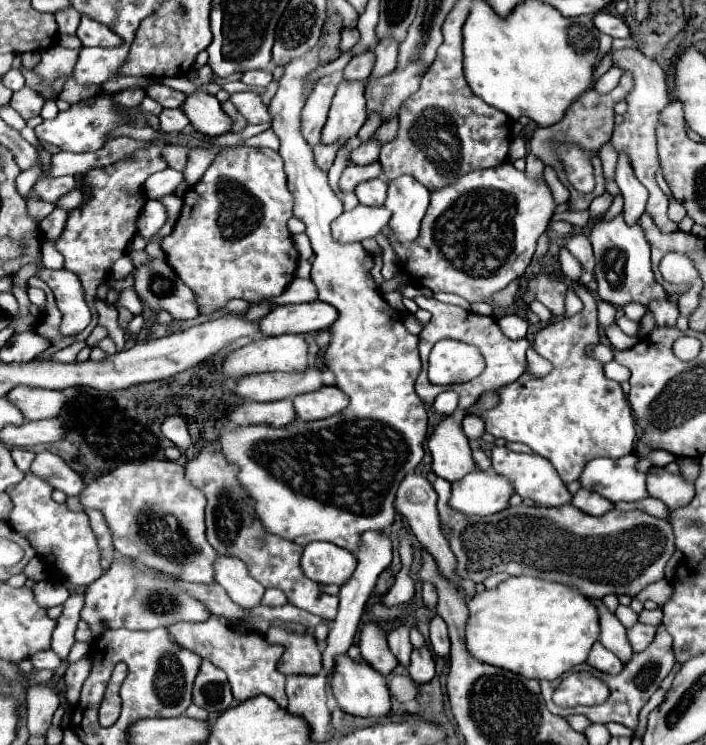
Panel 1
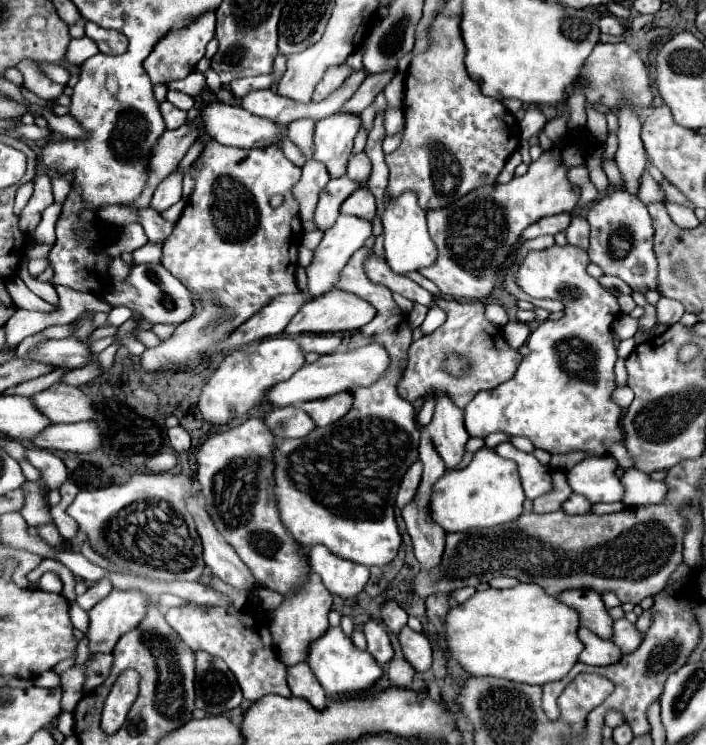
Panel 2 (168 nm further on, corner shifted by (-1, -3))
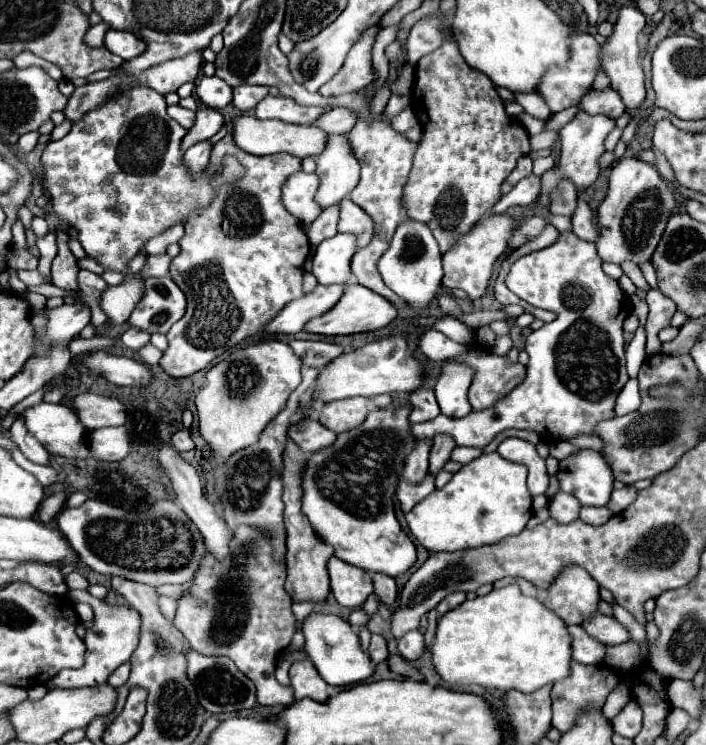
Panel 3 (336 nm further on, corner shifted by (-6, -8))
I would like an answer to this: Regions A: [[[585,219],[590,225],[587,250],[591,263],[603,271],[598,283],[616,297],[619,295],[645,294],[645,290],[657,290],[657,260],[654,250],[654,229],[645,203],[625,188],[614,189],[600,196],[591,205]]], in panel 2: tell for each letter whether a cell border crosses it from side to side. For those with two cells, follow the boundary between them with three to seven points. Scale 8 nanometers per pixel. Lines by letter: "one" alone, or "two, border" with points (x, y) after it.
A: two, border (603, 274), (613, 274), (619, 277), (634, 292)

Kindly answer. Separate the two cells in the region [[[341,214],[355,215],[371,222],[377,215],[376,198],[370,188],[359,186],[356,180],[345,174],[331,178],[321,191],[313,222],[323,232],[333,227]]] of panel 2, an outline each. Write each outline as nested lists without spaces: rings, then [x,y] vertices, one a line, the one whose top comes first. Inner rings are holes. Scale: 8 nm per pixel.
[[[348,175],[331,178],[319,195],[313,216],[315,226],[322,232],[333,227],[336,218],[341,215],[340,206],[358,188],[359,183],[350,179]]]
[[[359,186],[352,195],[340,206],[341,214],[355,215],[355,217],[372,222],[377,215],[376,198],[370,192],[370,188]]]

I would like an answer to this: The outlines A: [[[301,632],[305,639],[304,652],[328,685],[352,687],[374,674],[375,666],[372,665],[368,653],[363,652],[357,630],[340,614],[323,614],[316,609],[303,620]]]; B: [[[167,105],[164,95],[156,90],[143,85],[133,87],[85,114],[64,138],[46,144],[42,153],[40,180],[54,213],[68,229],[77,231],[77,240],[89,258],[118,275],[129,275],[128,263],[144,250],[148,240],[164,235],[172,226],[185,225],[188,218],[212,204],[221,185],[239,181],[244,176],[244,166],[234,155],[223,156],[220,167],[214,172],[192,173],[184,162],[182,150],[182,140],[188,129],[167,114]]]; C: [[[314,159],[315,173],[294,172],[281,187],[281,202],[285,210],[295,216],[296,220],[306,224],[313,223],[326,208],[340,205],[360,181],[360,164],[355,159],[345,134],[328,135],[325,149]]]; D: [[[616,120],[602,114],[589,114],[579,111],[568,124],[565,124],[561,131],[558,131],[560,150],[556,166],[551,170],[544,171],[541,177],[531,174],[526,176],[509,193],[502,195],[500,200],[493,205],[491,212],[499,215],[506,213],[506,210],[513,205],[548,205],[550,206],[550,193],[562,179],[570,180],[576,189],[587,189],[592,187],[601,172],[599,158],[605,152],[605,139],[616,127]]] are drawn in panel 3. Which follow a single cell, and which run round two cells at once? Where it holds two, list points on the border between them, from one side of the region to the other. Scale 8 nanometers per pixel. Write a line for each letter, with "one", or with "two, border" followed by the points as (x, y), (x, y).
A: one
B: one
C: two, border (314, 173), (318, 176), (319, 185), (313, 199), (322, 210)
D: two, border (540, 177), (541, 191), (535, 200), (535, 205)

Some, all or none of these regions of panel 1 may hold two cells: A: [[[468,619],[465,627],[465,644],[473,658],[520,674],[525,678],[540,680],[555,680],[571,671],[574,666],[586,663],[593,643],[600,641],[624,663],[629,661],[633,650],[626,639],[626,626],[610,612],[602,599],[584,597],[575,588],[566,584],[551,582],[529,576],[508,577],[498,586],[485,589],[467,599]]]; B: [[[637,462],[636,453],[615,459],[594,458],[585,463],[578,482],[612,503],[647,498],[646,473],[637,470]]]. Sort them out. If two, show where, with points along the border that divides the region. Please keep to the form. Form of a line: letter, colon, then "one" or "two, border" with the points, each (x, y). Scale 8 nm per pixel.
A: two, border (590, 599), (589, 601), (596, 609), (598, 640)
B: one

